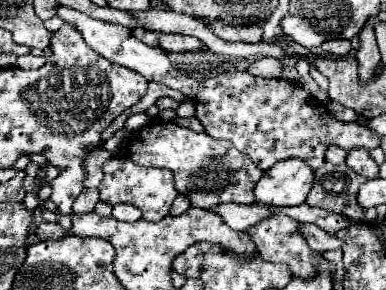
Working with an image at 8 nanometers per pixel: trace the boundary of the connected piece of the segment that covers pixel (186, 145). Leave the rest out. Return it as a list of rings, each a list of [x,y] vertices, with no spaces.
[[[152,121],[146,127],[142,127],[140,131],[132,133],[128,139],[128,159],[138,165],[144,165],[144,167],[170,169],[174,173],[178,195],[188,197],[190,205],[200,207],[200,209],[212,209],[222,203],[244,203],[244,205],[254,203],[254,193],[252,193],[254,185],[264,175],[264,171],[260,171],[250,161],[250,157],[246,157],[234,145],[230,145],[230,141],[218,141],[206,133],[196,133],[192,129],[178,127],[174,121]]]

